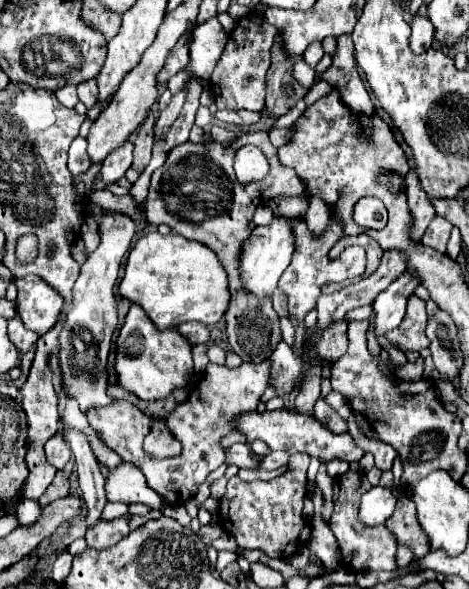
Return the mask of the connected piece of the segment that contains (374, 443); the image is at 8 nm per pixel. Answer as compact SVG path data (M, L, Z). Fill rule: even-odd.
M353 414L348 419L348 431L358 447L364 450L364 452L370 452L374 456L374 462L376 462L376 466L382 472L386 472L386 470L392 468L392 462L396 458L396 450L390 444L384 444L380 440L374 440L374 438L364 436L359 431Z

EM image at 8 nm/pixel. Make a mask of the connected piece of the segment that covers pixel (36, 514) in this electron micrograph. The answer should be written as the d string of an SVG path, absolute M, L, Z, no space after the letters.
M22 498L18 504L18 526L30 526L36 524L38 518L42 516L42 506L36 498Z

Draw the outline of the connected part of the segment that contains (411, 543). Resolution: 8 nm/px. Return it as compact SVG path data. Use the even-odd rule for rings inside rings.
M400 498L396 504L396 512L386 522L386 526L396 534L400 546L408 546L414 550L414 556L420 558L430 552L430 542L422 528L418 528L418 518L414 516L414 502L410 498Z

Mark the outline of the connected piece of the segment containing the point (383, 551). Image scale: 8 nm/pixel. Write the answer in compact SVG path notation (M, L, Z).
M348 470L346 474L334 478L334 512L330 518L330 530L336 536L336 542L342 552L344 568L352 572L366 572L366 570L396 570L396 540L394 534L386 526L364 528L358 522L358 500L360 496L370 490L372 484L360 470Z

